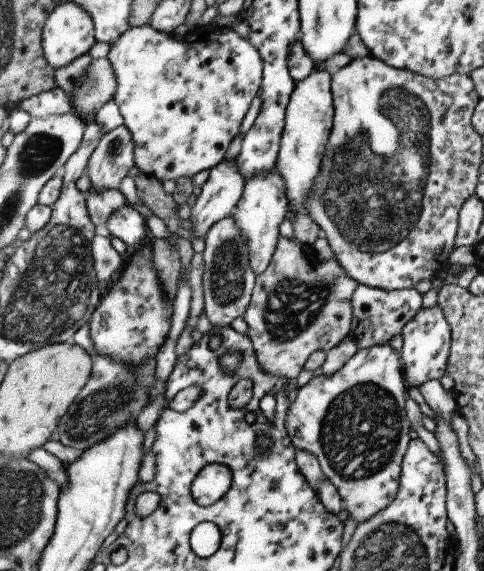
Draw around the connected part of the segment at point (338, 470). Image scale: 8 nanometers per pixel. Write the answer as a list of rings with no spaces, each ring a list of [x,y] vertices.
[[[384,345],[372,346],[370,349],[362,348],[340,372],[336,372],[336,374],[332,374],[332,376],[326,376],[322,373],[310,380],[307,385],[304,385],[299,390],[296,400],[294,400],[290,406],[287,428],[295,448],[308,450],[308,452],[312,452],[312,454],[318,458],[324,475],[338,488],[338,492],[340,492],[340,496],[342,496],[344,506],[349,516],[354,518],[357,524],[370,520],[372,516],[376,516],[376,512],[383,512],[384,508],[388,508],[388,506],[396,500],[396,496],[398,496],[398,492],[400,491],[400,480],[403,477],[404,456],[407,455],[408,448],[412,441],[412,438],[410,438],[412,424],[410,424],[410,420],[408,420],[408,416],[406,416],[407,387],[406,384],[404,384],[405,370],[401,368],[401,366],[403,366],[403,358],[392,346]]]

